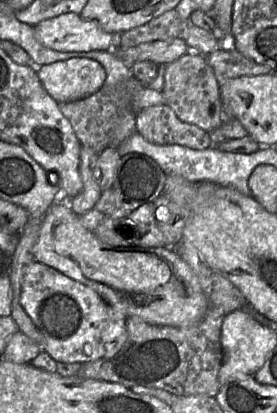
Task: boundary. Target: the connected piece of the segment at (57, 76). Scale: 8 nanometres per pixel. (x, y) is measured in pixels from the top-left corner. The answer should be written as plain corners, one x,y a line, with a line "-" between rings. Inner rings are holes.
72,58
36,68
46,92
59,104
84,99
99,91
106,71
97,61

